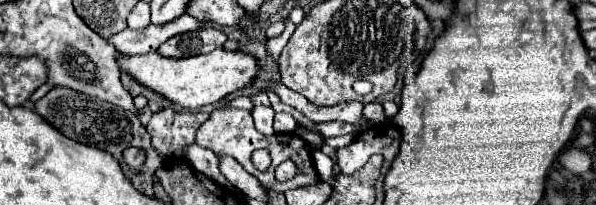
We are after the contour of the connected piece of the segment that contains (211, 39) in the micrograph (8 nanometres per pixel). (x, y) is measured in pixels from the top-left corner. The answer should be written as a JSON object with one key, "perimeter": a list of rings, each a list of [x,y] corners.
{"perimeter":[[[208,26],[208,28],[196,30],[196,32],[186,32],[186,34],[166,40],[158,48],[158,54],[168,56],[168,58],[188,58],[188,56],[208,54],[208,52],[220,48],[226,40],[228,40],[228,36],[222,30]]]}

